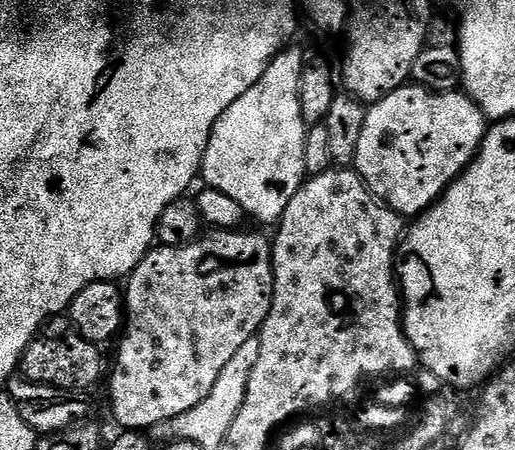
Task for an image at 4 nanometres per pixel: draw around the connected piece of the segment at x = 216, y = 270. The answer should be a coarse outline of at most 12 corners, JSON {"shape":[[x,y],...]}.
{"shape":[[269,238],[155,246],[124,283],[119,428],[191,411],[274,296]]}

